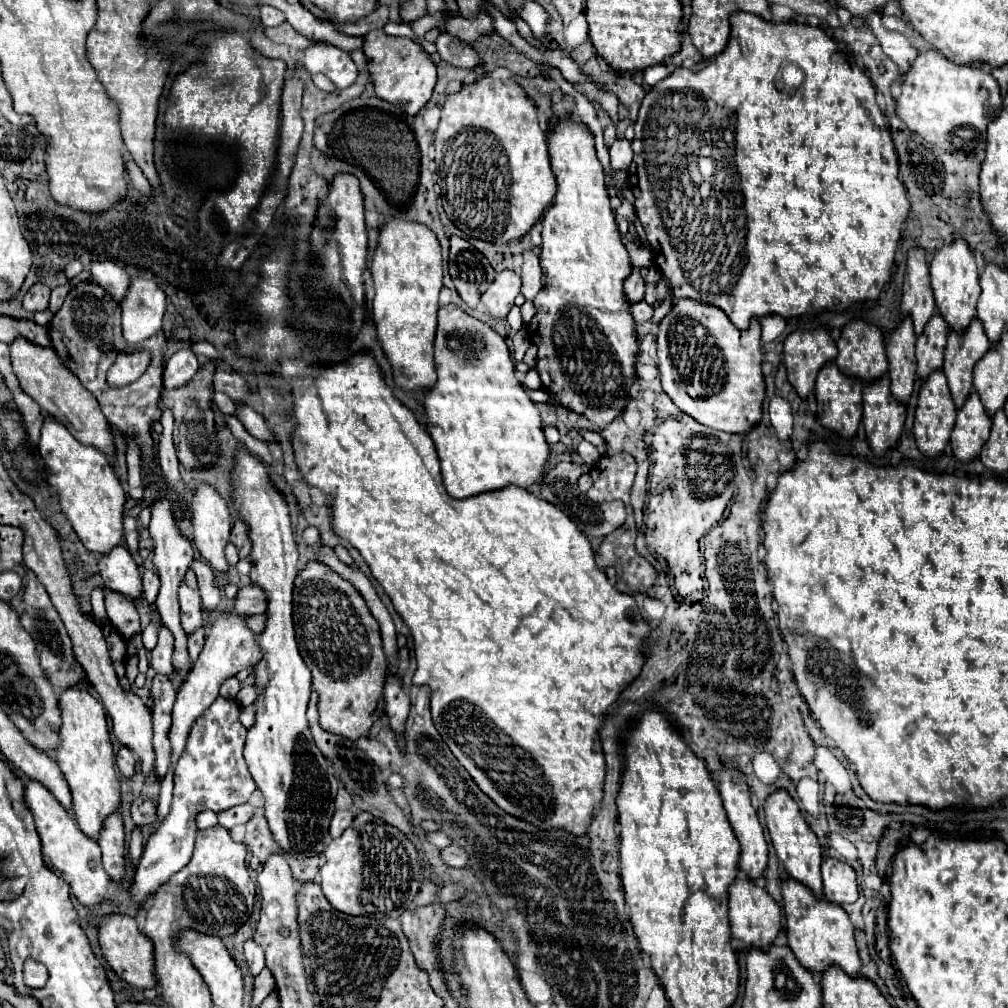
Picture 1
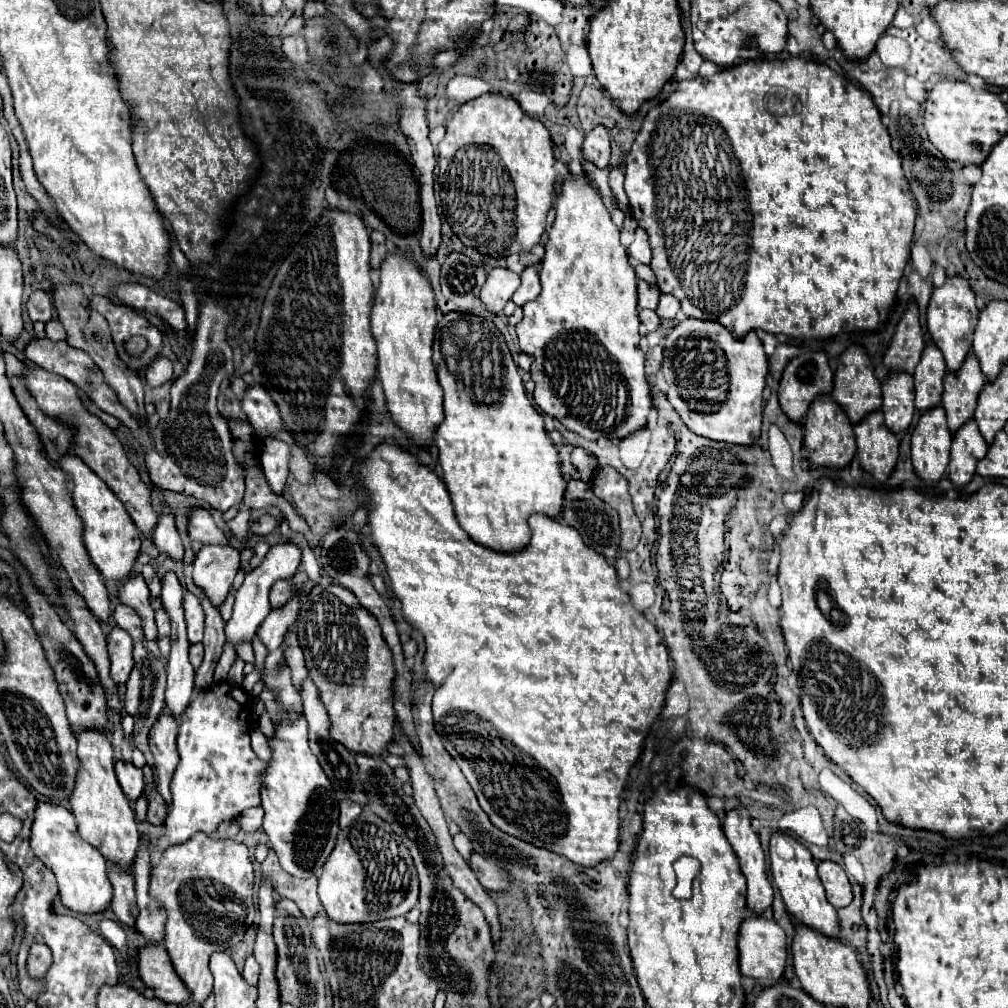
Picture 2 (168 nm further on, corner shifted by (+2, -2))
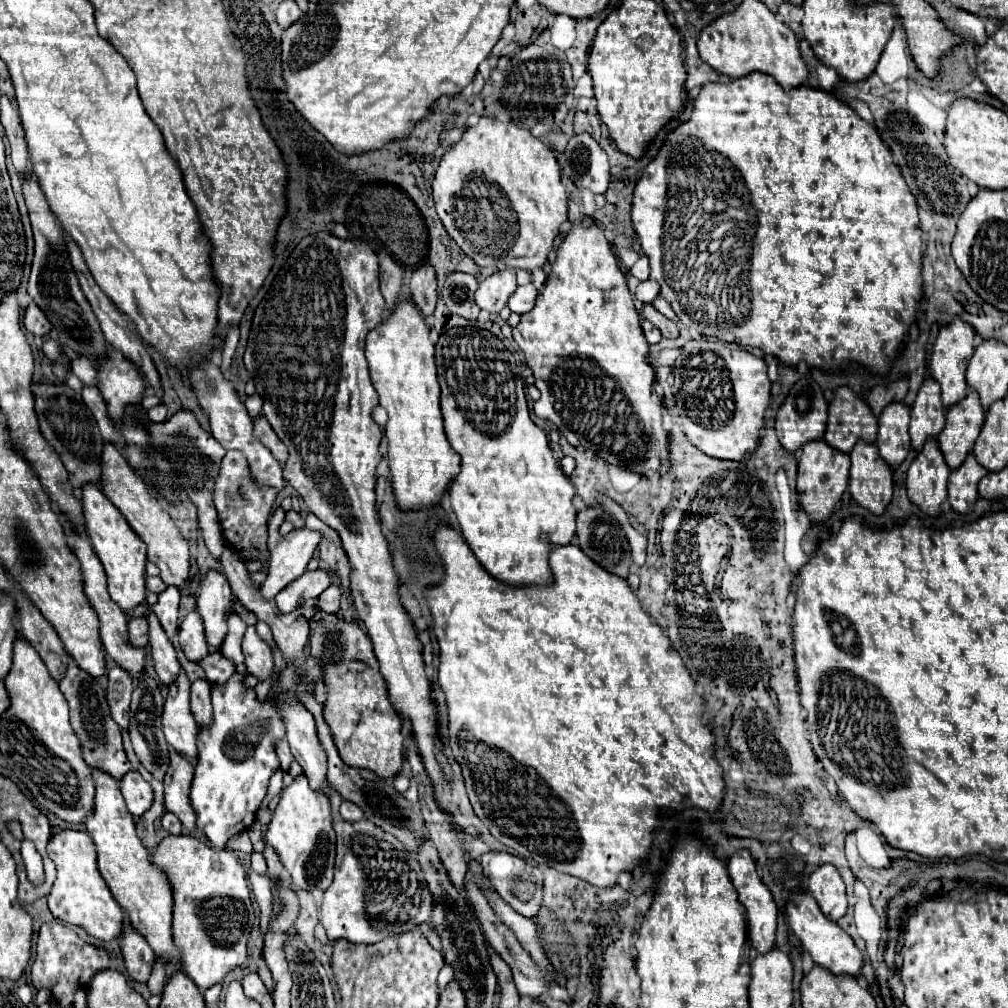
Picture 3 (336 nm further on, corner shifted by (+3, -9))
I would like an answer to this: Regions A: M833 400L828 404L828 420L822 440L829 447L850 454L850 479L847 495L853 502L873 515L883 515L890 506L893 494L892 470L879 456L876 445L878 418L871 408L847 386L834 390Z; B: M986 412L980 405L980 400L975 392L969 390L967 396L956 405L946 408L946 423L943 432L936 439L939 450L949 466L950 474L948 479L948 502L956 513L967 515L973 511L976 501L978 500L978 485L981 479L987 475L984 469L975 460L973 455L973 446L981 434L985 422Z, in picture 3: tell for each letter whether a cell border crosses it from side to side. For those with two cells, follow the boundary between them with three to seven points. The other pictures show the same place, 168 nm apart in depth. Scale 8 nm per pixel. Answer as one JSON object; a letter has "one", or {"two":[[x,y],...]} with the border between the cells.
{"A":{"two":[[875,442],[869,443],[859,440],[850,450],[850,454]]},"B":{"two":[[971,451],[958,467],[950,471]]}}

